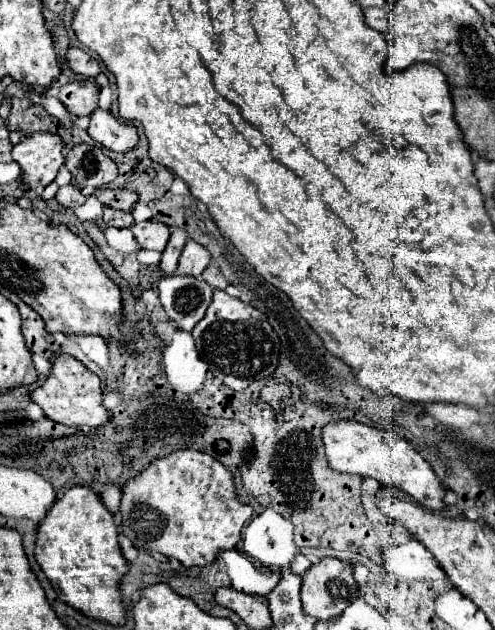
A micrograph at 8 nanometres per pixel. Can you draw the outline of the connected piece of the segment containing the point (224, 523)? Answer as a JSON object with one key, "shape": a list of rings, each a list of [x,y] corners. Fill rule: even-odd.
{"shape":[[[177,450],[169,456],[153,460],[145,470],[125,482],[119,508],[123,516],[123,534],[135,548],[161,552],[167,558],[177,558],[183,566],[207,566],[221,550],[235,548],[241,540],[243,524],[253,516],[253,508],[243,504],[237,496],[231,470],[209,454],[197,450]]]}

